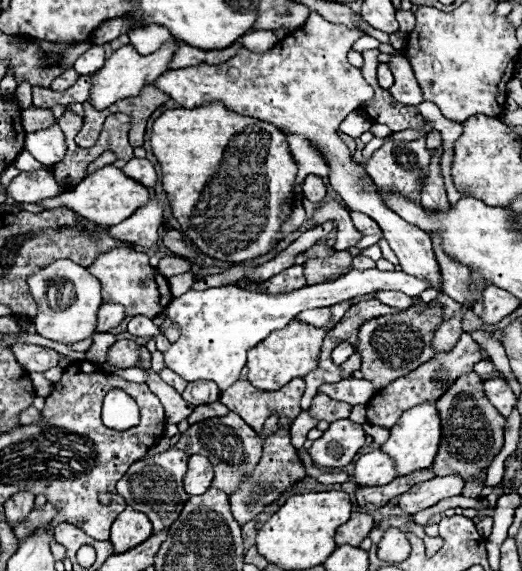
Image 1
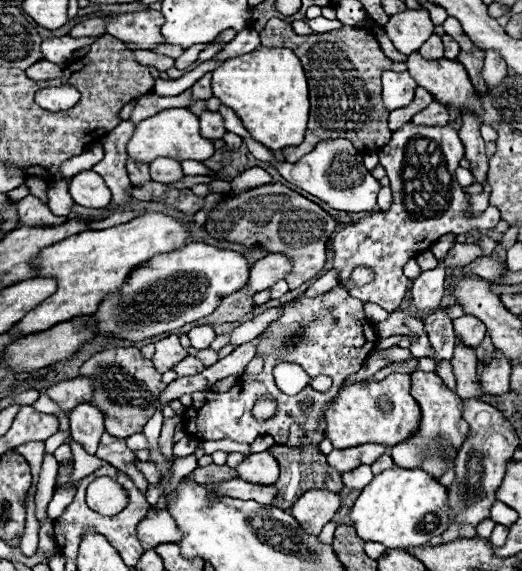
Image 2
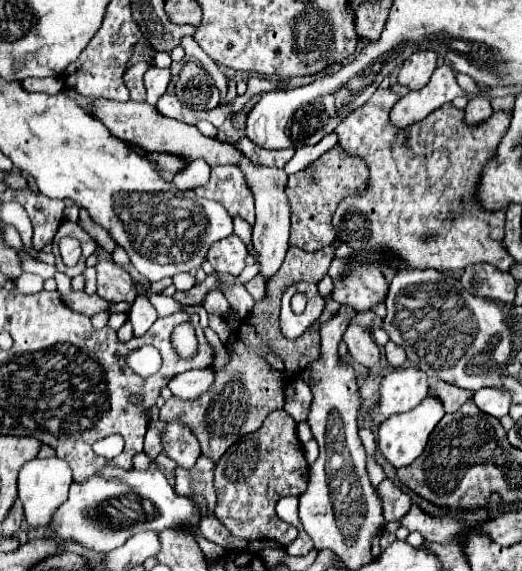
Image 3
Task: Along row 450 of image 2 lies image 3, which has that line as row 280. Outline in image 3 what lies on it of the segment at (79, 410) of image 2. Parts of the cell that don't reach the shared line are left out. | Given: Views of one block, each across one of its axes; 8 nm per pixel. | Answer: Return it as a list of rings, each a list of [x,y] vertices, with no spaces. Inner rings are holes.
[[[87,267],[83,275],[85,277],[85,288],[86,294],[96,294],[97,291],[97,277],[95,267]]]

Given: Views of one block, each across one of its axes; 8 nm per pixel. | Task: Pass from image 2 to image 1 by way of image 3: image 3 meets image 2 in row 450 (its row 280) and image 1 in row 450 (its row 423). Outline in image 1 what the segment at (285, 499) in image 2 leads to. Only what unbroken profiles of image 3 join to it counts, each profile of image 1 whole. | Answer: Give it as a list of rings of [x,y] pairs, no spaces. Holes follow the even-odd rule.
[[[230,412],[226,416],[216,416],[216,418],[192,424],[182,434],[180,442],[176,442],[174,446],[178,446],[178,450],[186,450],[186,454],[190,454],[190,456],[202,454],[202,456],[210,458],[210,462],[214,466],[212,486],[226,494],[232,494],[234,490],[238,490],[242,478],[250,476],[254,472],[254,466],[258,464],[258,458],[262,454],[262,442],[264,442],[264,438],[274,434],[274,430],[278,430],[278,416],[270,416],[264,424],[264,430],[258,434],[238,414]]]

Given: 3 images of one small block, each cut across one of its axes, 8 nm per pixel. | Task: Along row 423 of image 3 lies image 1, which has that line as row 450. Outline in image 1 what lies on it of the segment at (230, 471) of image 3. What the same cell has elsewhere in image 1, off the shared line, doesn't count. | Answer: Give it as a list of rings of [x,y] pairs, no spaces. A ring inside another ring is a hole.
[[[280,428],[276,434],[272,434],[270,438],[266,438],[264,442],[264,452],[262,452],[262,460],[258,462],[256,470],[252,472],[252,476],[244,478],[244,482],[240,484],[240,488],[230,494],[230,508],[234,518],[240,524],[250,522],[256,514],[262,512],[262,508],[272,502],[272,498],[278,498],[278,494],[290,490],[296,482],[300,482],[306,476],[304,466],[296,460],[296,448],[290,444],[290,436],[288,430]]]

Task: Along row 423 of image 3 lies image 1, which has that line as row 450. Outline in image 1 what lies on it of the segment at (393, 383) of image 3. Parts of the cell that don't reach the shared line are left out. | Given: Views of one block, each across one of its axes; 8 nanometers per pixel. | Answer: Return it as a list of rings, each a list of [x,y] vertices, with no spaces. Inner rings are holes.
[[[372,450],[356,462],[352,480],[358,486],[384,486],[396,478],[396,464],[382,450]]]

